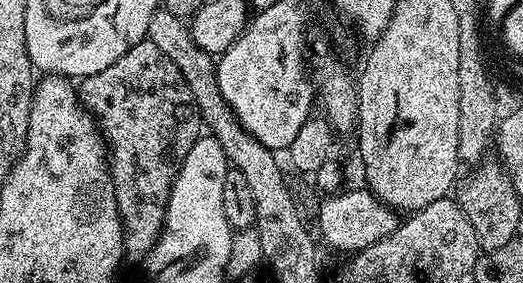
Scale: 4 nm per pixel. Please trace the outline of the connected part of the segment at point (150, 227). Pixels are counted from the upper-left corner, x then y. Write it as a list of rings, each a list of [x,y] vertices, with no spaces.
[[[149,38],[139,40],[118,62],[98,70],[98,74],[83,77],[78,84],[80,103],[96,117],[105,141],[110,145],[110,171],[120,220],[124,224],[124,255],[129,261],[143,261],[148,251],[156,244],[168,209],[168,199],[174,178],[179,174],[190,146],[202,134],[200,111],[196,109],[194,94],[186,86],[182,70],[175,65]]]

